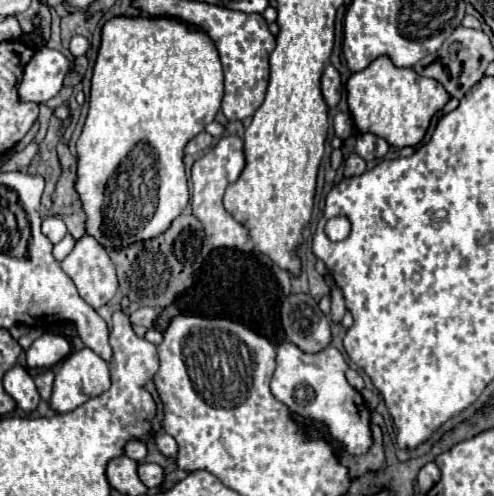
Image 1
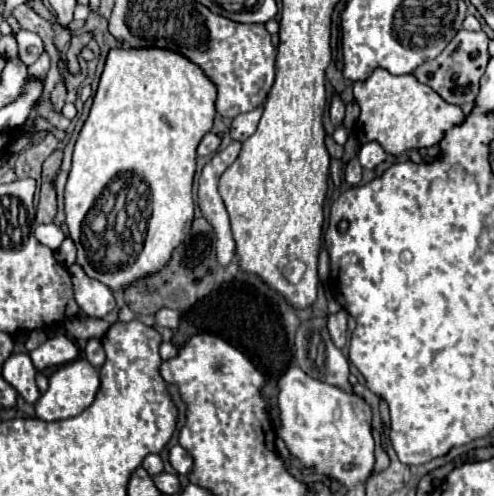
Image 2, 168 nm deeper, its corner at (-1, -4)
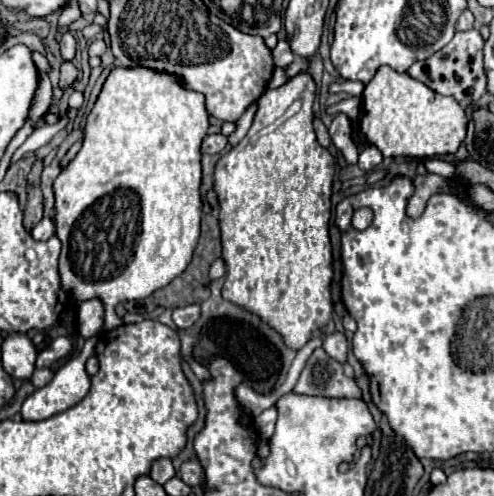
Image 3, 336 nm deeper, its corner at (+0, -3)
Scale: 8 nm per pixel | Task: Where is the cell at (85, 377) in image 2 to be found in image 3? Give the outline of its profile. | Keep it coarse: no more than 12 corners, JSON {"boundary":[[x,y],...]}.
{"boundary":[[97,337],[23,402],[23,420],[45,420],[85,398],[85,360]]}

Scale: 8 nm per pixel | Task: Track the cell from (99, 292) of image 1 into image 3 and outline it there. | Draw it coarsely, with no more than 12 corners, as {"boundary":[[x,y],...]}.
{"boundary":[[103,304],[79,306],[79,334],[87,340],[103,330]]}

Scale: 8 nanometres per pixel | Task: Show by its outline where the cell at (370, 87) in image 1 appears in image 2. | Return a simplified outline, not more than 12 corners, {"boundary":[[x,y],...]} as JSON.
{"boundary":[[414,75],[354,83],[356,135],[400,155],[464,121]]}

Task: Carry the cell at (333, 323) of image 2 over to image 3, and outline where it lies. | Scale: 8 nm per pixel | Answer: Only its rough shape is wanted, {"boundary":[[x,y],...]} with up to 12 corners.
{"boundary":[[341,332],[325,336],[323,350],[337,362],[347,360],[347,338]]}

